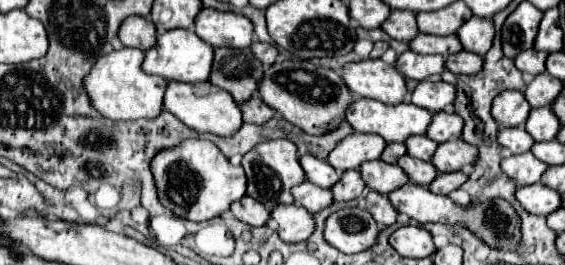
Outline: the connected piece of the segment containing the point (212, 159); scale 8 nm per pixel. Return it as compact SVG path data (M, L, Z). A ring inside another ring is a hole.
M185 140L171 150L159 152L151 162L151 172L155 176L155 184L157 184L157 190L159 190L159 202L165 208L169 208L175 216L185 218L185 220L193 220L193 222L205 222L205 220L221 216L223 212L229 210L231 202L241 200L245 190L247 190L247 176L245 176L243 168L233 166L221 154L221 150L209 140Z

